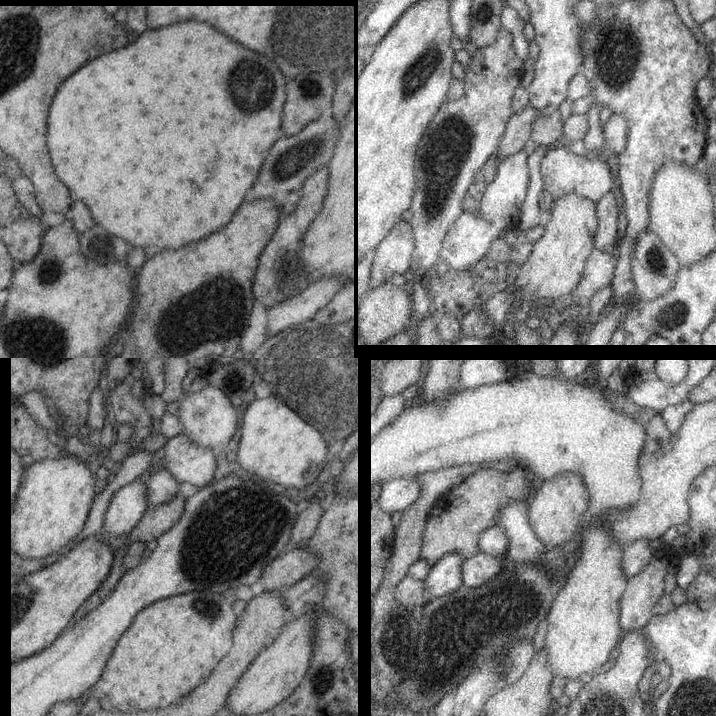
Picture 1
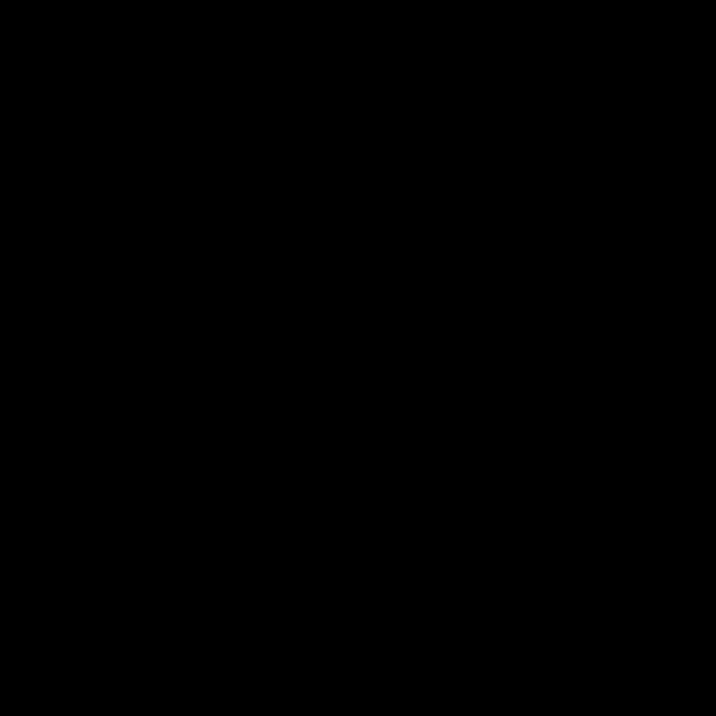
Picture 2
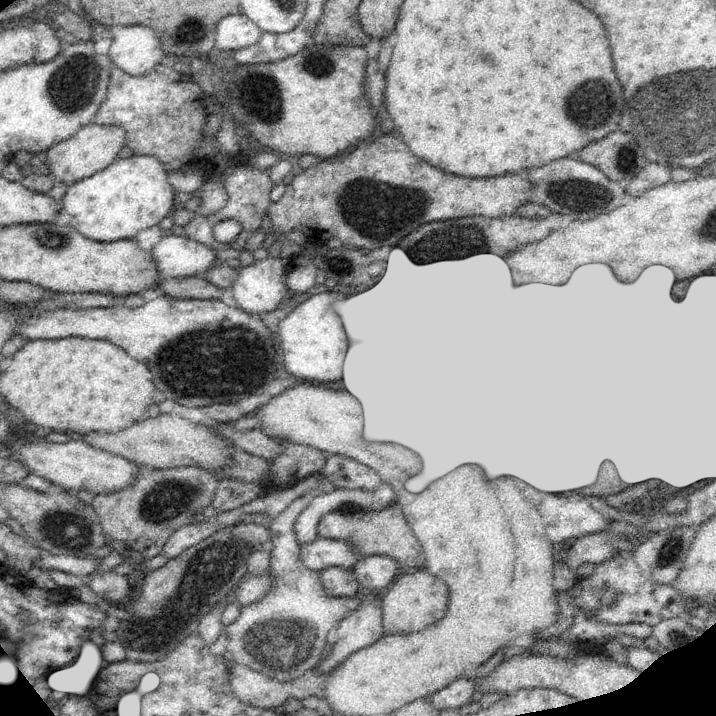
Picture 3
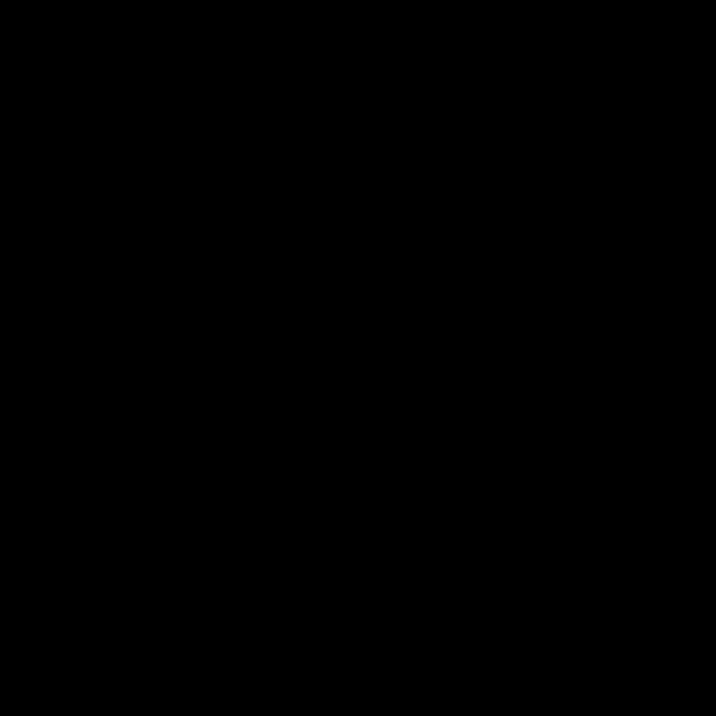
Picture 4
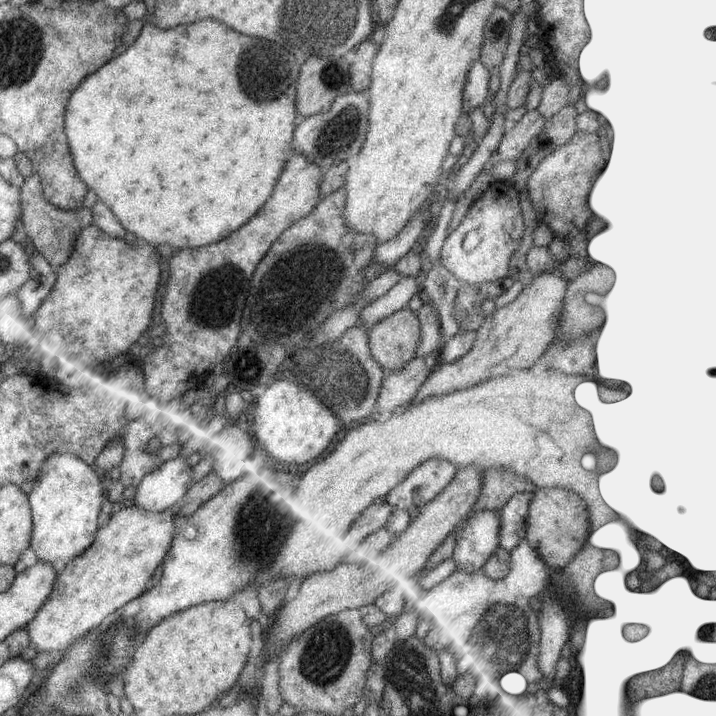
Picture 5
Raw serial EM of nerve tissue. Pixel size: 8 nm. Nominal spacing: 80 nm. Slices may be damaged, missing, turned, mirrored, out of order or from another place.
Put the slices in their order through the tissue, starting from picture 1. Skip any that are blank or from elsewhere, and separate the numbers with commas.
1, 3, 5

